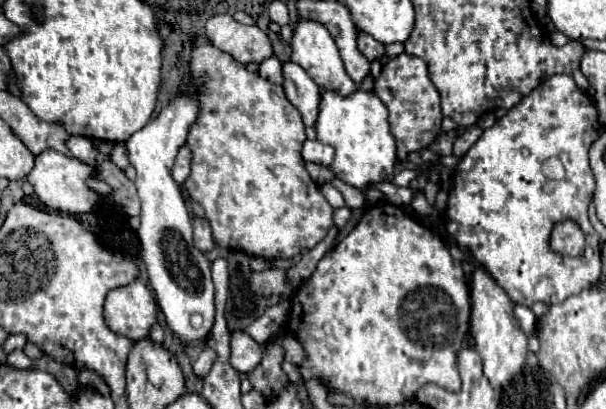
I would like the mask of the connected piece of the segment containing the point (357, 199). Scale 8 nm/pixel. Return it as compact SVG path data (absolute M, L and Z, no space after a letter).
M333 179L331 185L341 191L341 195L343 195L343 199L345 199L345 203L347 203L349 209L361 209L363 207L363 195L361 195L359 189L355 189L355 187L339 181L339 179Z

